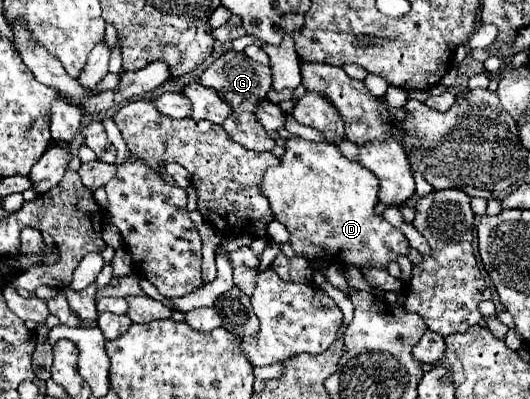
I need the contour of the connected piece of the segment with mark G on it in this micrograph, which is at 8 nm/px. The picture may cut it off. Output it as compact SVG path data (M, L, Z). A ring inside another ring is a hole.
M228 50L224 56L220 56L218 60L214 60L212 66L208 66L208 70L204 70L200 74L200 82L204 86L210 86L210 88L218 90L222 94L222 98L228 104L232 104L234 114L222 124L224 130L230 134L232 140L236 140L238 144L242 144L242 146L246 146L250 150L272 150L276 146L274 140L268 138L266 130L256 120L256 114L254 114L254 110L258 106L258 100L264 100L266 92L272 88L270 66L262 66L262 64L254 62L244 52Z

